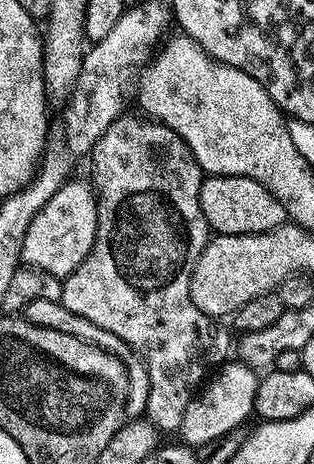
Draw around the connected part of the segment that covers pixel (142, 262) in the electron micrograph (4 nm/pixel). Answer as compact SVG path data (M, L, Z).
M122 115L107 126L103 138L99 138L93 148L91 178L97 193L97 237L87 258L62 279L60 301L71 314L109 330L145 359L149 393L145 396L144 415L158 433L176 433L183 422L184 411L206 379L205 371L230 359L231 344L229 348L228 334L220 332L211 317L191 302L189 283L199 254L203 254L211 239L209 223L203 218L203 206L199 206L202 168L171 129L160 122L142 121Z

